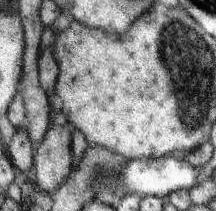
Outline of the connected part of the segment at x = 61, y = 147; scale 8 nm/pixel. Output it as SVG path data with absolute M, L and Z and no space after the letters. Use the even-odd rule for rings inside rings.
M66 126L52 128L37 150L35 157L37 183L49 195L62 185L74 165L72 133Z

